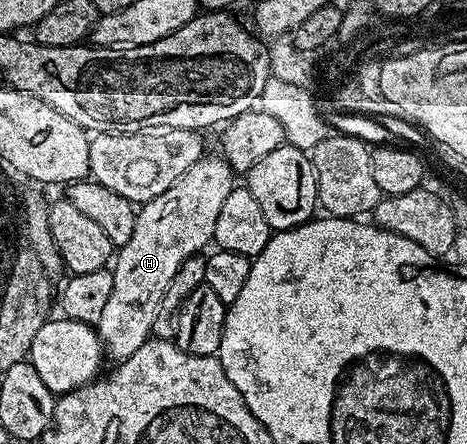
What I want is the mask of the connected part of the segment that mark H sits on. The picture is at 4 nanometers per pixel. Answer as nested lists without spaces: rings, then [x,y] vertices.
[[[204,155],[196,163],[192,163],[192,167],[188,167],[188,171],[184,171],[184,175],[180,175],[180,179],[176,179],[176,183],[172,183],[172,187],[168,187],[164,195],[156,195],[156,199],[145,202],[137,210],[135,231],[113,258],[112,296],[108,298],[108,304],[104,306],[104,312],[96,326],[107,358],[114,357],[115,362],[128,359],[138,348],[144,347],[146,341],[151,340],[154,320],[164,299],[164,291],[168,291],[168,283],[172,283],[176,271],[189,257],[199,256],[203,252],[202,248],[213,242],[220,207],[224,207],[224,199],[228,199],[228,195],[236,187],[234,178],[236,172],[222,155]]]

